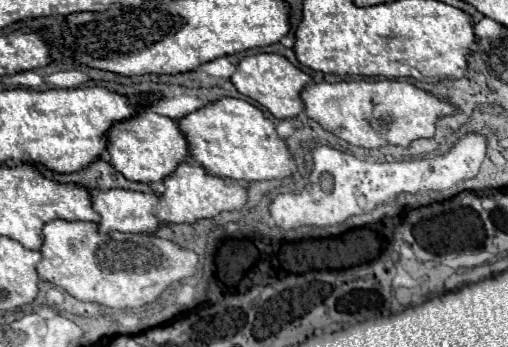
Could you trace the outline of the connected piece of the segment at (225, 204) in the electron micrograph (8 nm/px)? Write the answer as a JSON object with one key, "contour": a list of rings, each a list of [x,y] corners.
{"contour":[[[184,162],[176,168],[172,176],[164,180],[166,192],[162,194],[160,204],[156,206],[156,214],[164,222],[174,222],[174,224],[192,224],[202,218],[216,218],[220,212],[230,212],[230,210],[240,210],[248,202],[248,192],[246,186],[240,182],[226,184],[222,178],[208,174],[200,164],[196,162]]]}

